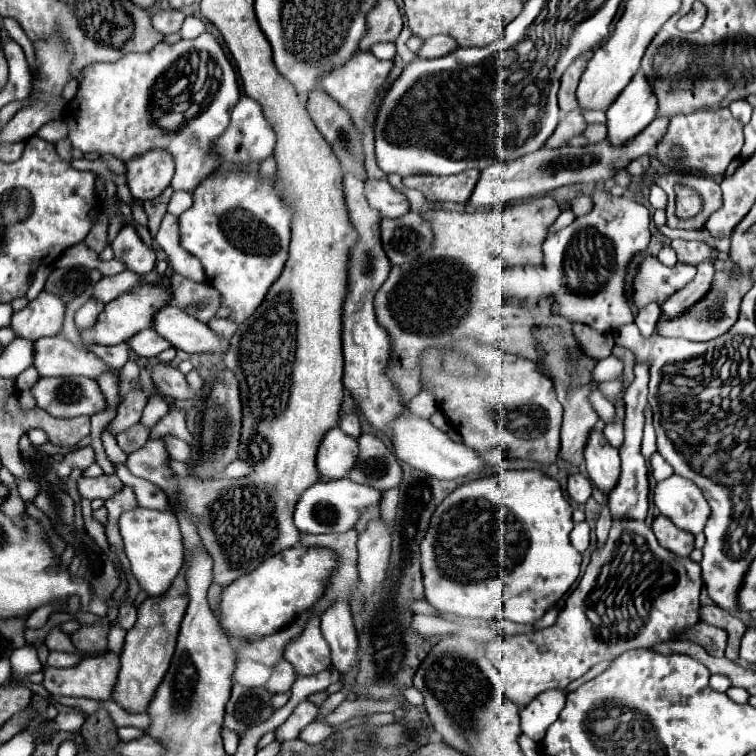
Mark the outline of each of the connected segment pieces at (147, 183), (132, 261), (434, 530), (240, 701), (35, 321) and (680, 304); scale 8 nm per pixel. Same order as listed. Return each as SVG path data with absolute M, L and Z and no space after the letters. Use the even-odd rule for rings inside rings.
M149 151L127 163L127 183L135 199L155 199L173 179L173 157L167 151Z
M125 225L119 231L111 243L111 249L115 253L115 259L125 263L125 267L133 273L145 275L155 267L155 251L139 239L133 225Z
M525 469L525 471L501 471L491 477L479 477L469 483L459 485L453 493L449 493L439 507L435 509L431 517L431 525L427 529L427 535L421 543L421 571L423 571L423 587L425 587L425 597L427 601L439 609L441 613L447 615L457 615L457 617L469 617L469 619L509 619L515 623L535 623L539 621L549 607L553 607L567 591L569 587L577 581L579 577L579 567L581 567L581 553L571 545L569 533L573 529L573 507L565 499L563 489L557 479L535 471L535 469Z
M233 685L233 695L225 709L225 727L241 735L255 723L263 723L273 715L271 697L265 687Z
M41 291L37 299L33 299L23 311L13 313L11 329L17 337L37 341L47 335L57 335L63 327L63 315L65 315L65 303L59 301L59 297L53 297L53 293Z
M711 249L711 255L697 265L697 273L693 281L675 293L663 307L661 307L661 317L663 319L673 319L683 313L687 313L695 303L699 303L713 285L713 275L715 275L715 261L717 261L717 249Z

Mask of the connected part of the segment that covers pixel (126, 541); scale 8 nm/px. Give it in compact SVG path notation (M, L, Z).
M135 507L119 517L119 533L123 537L123 549L131 563L131 573L147 595L163 595L183 565L183 537L179 521L173 511L157 511Z

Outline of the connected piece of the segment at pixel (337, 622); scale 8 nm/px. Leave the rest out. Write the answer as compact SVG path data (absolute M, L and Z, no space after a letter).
M339 601L321 615L321 631L331 647L333 665L337 667L337 671L339 673L353 671L357 663L359 641L347 603Z

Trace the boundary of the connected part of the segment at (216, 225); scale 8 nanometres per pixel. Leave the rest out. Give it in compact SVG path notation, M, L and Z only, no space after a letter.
M231 171L231 173L225 173L225 175L209 175L207 179L203 179L199 183L199 187L195 189L195 203L191 209L187 209L185 213L181 213L179 217L179 237L181 237L181 247L185 251L189 251L191 255L195 255L201 265L203 265L203 271L205 271L205 277L207 277L207 283L215 285L215 289L219 289L219 293L223 295L223 305L225 307L231 307L233 313L229 319L235 319L237 323L243 323L247 317L251 317L251 313L255 313L255 309L261 305L263 297L267 295L269 287L273 285L273 281L281 275L283 271L283 265L287 261L287 249L289 249L289 237L291 237L291 209L287 209L287 205L279 199L277 191L275 191L275 179L271 181L265 181L261 179L259 175L249 175L249 173L243 173L243 171Z

